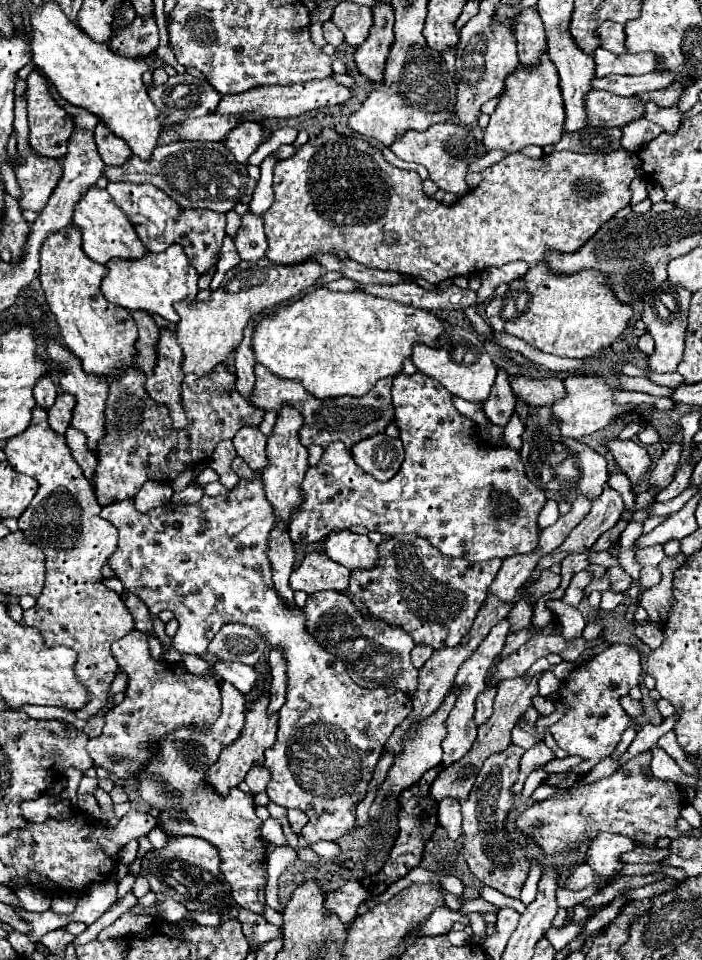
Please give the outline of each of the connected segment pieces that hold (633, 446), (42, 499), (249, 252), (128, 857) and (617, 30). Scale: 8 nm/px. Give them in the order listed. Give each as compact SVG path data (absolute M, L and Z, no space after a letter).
M615 438L615 440L607 442L607 448L611 450L621 472L629 478L631 492L635 494L635 488L639 486L639 482L649 474L653 456L647 452L645 446L641 446L639 442L633 442L633 440L617 440Z
M41 406L33 408L33 418L29 428L7 440L5 446L7 462L23 474L33 476L39 482L39 490L35 498L31 500L29 508L19 516L19 530L25 534L25 538L31 544L43 546L45 552L45 586L41 596L37 598L37 604L23 612L23 624L33 626L40 631L48 647L57 645L68 646L77 652L77 680L85 684L89 704L85 704L79 712L73 712L77 718L91 718L95 716L105 704L109 696L109 686L115 676L117 664L111 656L111 644L119 638L127 636L135 630L135 622L127 606L123 604L121 596L103 584L101 568L103 564L117 552L117 528L109 524L109 520L103 520L101 506L97 502L95 490L91 482L85 478L79 464L73 460L71 450L65 444L65 438L61 434L55 434L47 424L47 412Z
M253 212L243 214L241 228L237 230L233 242L241 260L261 260L267 248L263 234L263 218Z
M131 840L129 844L125 844L125 848L121 848L119 862L123 866L131 866L135 862L135 858L137 858L137 846L139 846L139 842L137 840Z
M605 20L597 26L597 40L601 44L601 48L613 52L613 54L623 54L625 52L625 32L623 32L623 24Z

